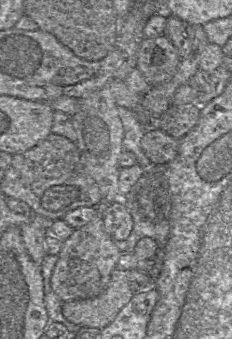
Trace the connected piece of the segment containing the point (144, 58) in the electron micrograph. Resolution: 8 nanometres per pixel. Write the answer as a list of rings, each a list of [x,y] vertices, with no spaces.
[[[164,35],[144,38],[137,52],[136,68],[151,86],[170,80],[181,59],[176,47]]]

